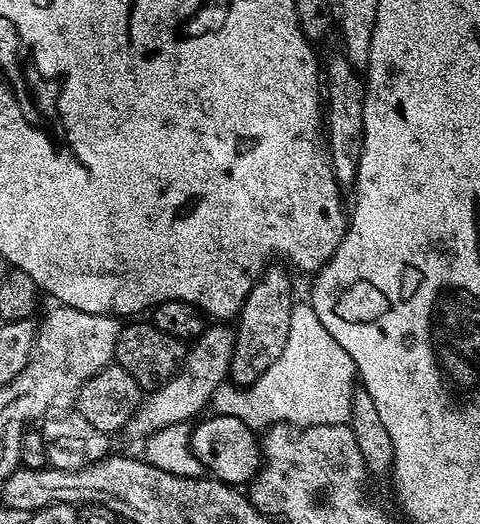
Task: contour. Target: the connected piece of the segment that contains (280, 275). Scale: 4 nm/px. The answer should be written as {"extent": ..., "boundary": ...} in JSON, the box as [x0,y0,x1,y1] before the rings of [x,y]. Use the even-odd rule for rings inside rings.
{"extent":[228,263,296,387],"boundary":[[[278,263],[267,265],[254,281],[252,291],[248,291],[246,302],[238,310],[228,377],[239,387],[251,385],[260,375],[264,375],[264,371],[268,371],[268,367],[272,367],[272,363],[280,359],[280,351],[284,351],[284,343],[288,343],[292,307],[296,304],[289,272],[291,273],[289,268]]]}

